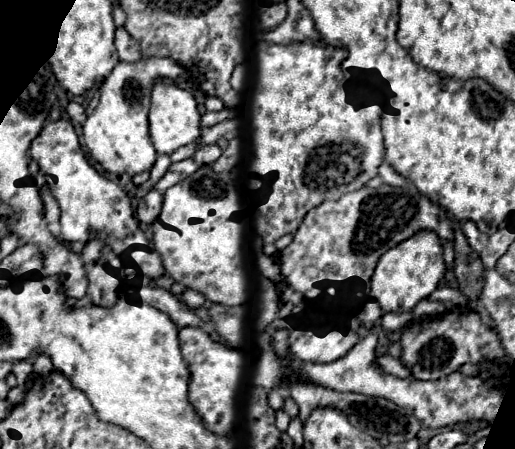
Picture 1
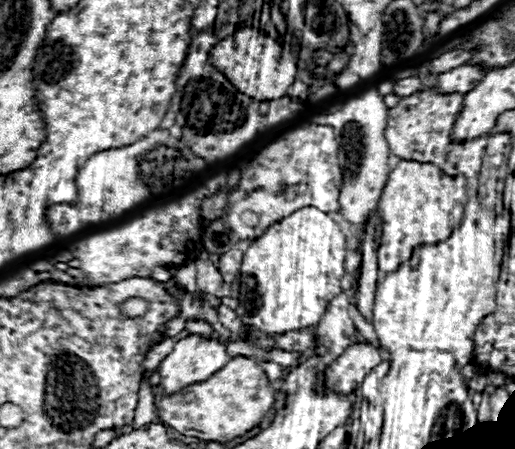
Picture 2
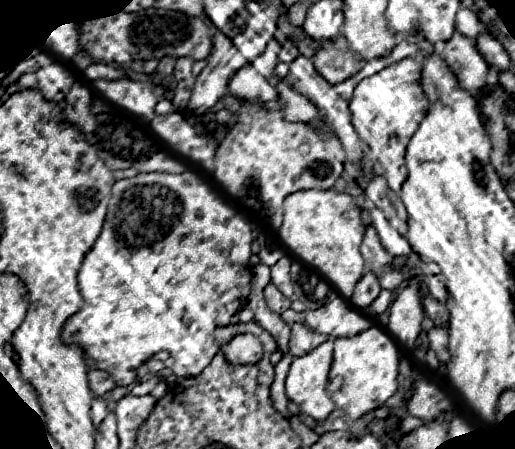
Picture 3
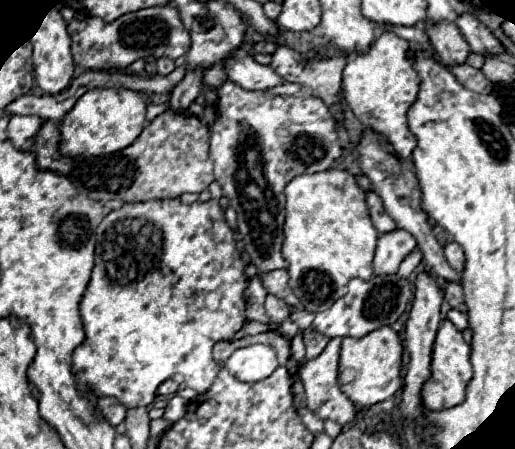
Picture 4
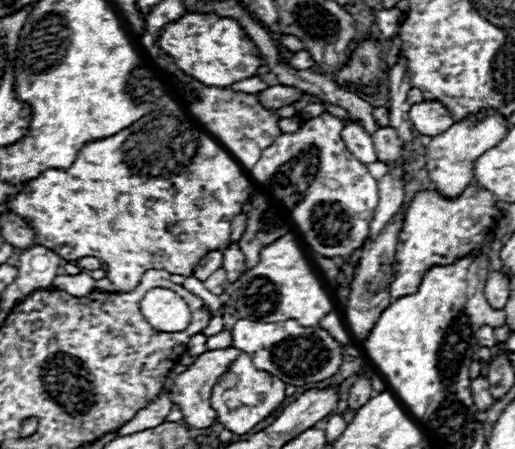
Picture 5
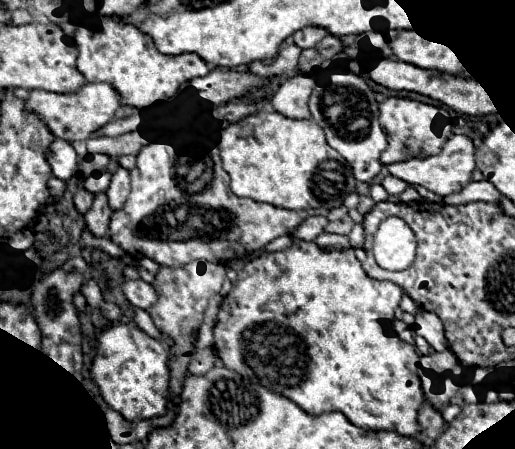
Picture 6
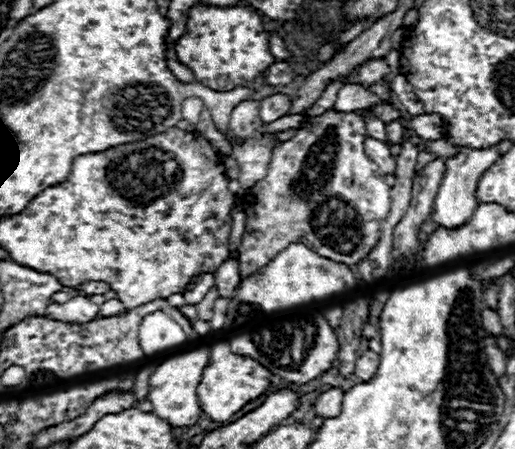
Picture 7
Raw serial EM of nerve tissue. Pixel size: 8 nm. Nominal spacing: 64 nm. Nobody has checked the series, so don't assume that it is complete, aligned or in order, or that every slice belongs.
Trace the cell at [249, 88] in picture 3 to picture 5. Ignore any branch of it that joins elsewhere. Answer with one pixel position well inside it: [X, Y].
[358, 139]

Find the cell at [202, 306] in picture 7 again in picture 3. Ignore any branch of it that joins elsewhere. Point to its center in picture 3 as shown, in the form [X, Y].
[277, 302]

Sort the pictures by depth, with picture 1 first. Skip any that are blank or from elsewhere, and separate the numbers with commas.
1, 2, 3, 4, 5, 6, 7

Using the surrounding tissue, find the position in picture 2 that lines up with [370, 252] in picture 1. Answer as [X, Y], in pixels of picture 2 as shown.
[245, 113]

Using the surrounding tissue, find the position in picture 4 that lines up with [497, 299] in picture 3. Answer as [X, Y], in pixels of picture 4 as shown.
[514, 262]

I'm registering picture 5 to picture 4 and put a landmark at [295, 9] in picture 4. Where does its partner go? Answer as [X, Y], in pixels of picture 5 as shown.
[432, 110]

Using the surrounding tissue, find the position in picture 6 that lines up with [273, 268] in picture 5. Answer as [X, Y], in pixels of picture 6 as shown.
[299, 190]

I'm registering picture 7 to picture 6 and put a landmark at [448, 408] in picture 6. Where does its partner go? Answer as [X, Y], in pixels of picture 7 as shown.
[0, 276]

